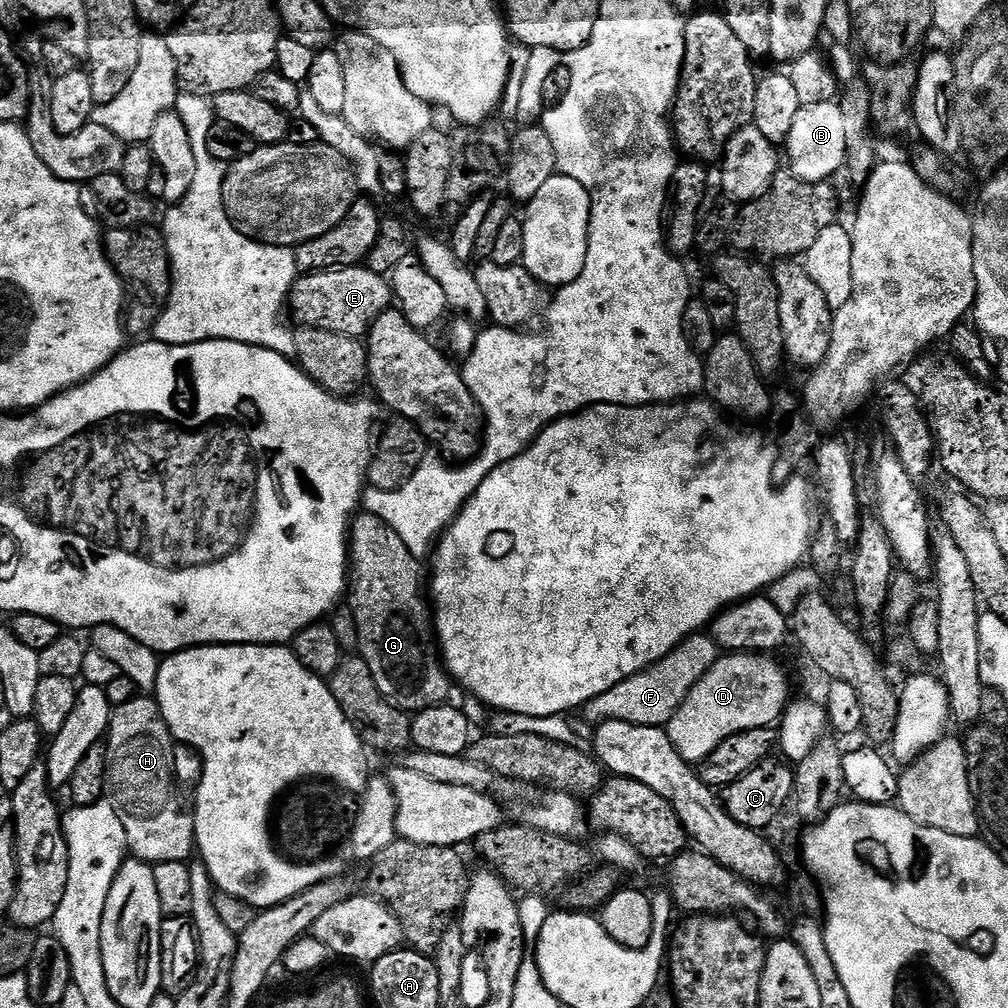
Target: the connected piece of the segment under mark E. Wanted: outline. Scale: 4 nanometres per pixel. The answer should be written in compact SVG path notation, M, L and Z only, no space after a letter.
M357 266L355 268L336 268L332 272L309 272L307 274L301 275L297 279L296 285L293 286L290 293L290 312L292 308L292 316L300 324L305 324L306 327L312 328L308 330L315 330L320 334L331 334L334 336L354 336L357 338L367 337L368 329L371 328L372 323L380 317L383 312L389 311L393 307L394 297L392 295L391 283L385 277L379 276L371 272L367 266Z

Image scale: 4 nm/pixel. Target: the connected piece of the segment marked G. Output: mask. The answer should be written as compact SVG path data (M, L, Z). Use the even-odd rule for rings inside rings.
M363 512L351 521L348 537L350 600L352 596L350 611L357 624L358 652L370 666L370 674L385 700L395 704L401 712L415 714L424 708L445 703L449 699L448 691L454 688L454 684L438 651L425 589L424 592L420 589L421 561L414 554L410 554L410 550L406 550L406 542L398 538L398 533L388 525L383 515L375 516L372 512Z

